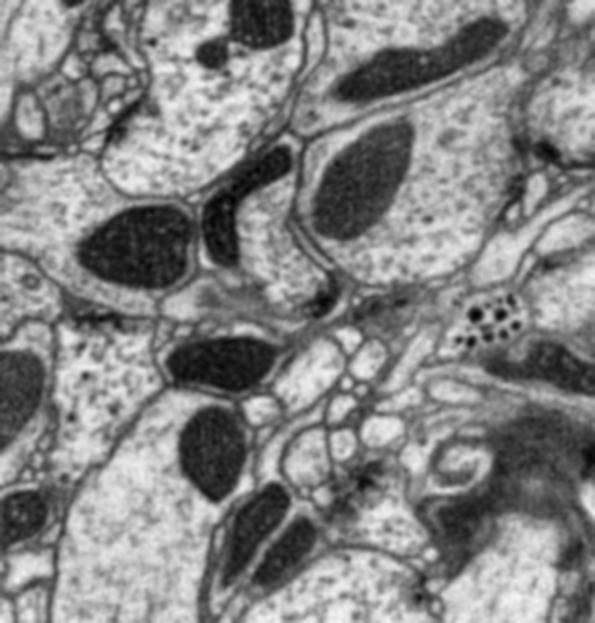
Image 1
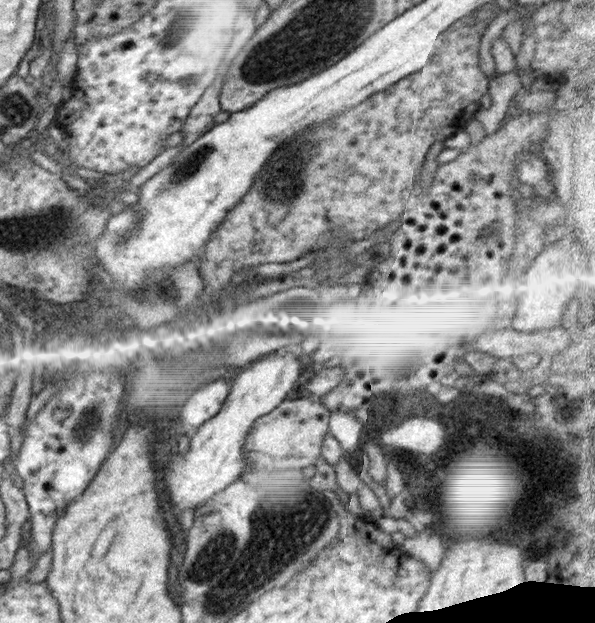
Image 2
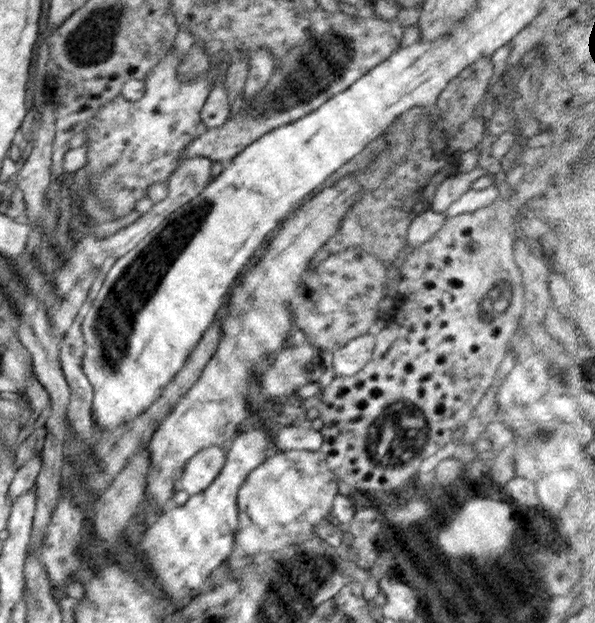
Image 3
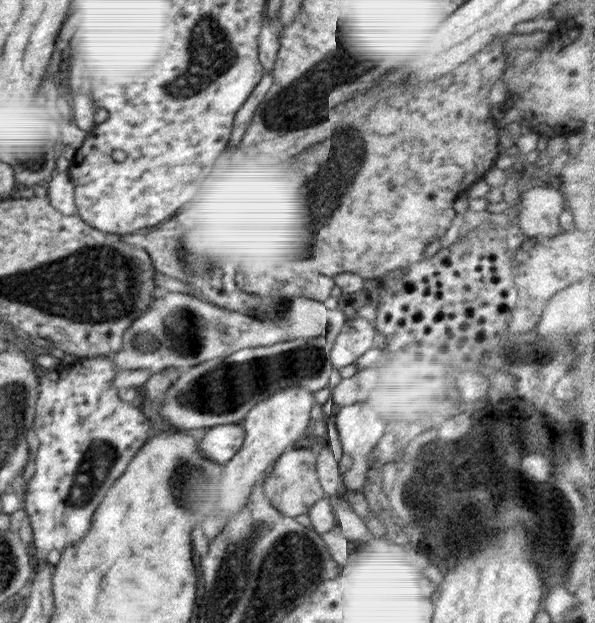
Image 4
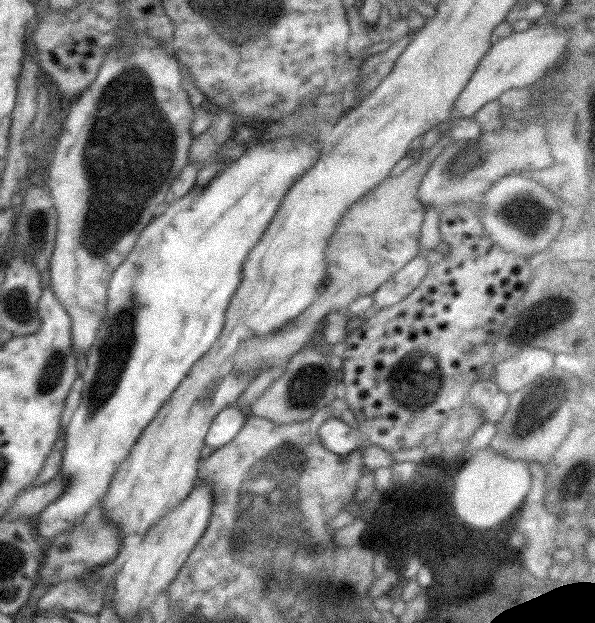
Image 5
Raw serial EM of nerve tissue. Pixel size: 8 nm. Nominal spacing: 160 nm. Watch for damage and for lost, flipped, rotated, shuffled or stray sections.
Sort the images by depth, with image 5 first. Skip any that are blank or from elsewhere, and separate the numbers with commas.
5, 3, 2, 4, 1

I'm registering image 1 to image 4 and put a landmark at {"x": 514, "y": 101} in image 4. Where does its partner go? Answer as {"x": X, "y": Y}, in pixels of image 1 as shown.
{"x": 559, "y": 130}

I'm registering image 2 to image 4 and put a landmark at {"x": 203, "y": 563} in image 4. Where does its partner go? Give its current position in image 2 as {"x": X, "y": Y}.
{"x": 195, "y": 509}

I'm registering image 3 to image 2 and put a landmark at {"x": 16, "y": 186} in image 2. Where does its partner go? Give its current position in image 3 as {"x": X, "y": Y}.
{"x": 15, "y": 253}

